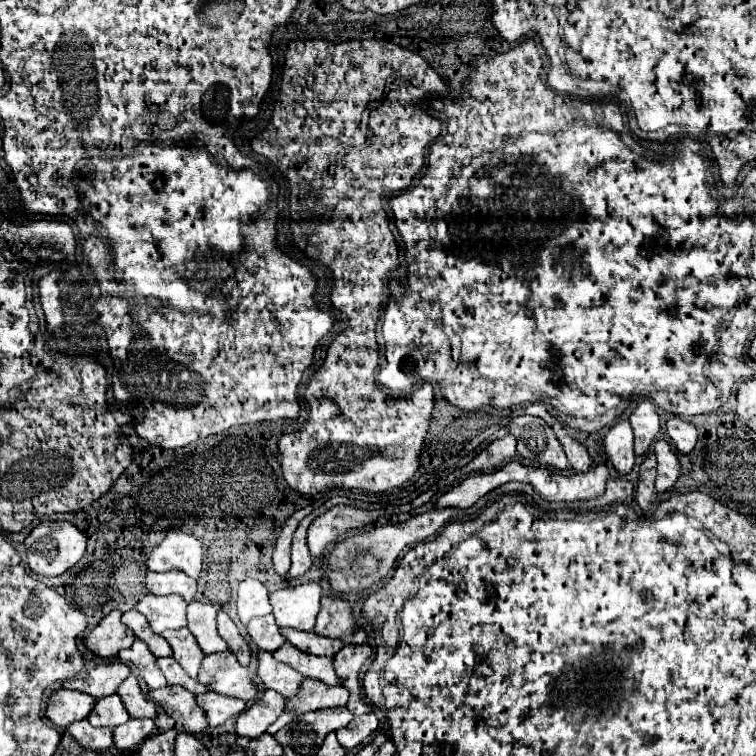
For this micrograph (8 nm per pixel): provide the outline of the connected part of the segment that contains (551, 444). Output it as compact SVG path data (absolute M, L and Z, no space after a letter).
M519 415L507 427L507 433L517 439L517 453L521 459L527 459L535 465L551 465L557 469L567 467L567 457L553 429L539 417Z

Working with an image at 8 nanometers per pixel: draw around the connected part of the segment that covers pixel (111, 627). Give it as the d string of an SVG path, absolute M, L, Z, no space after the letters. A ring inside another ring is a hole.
M111 611L85 637L83 643L93 655L103 659L113 659L121 649L131 647L133 641L135 641L135 635L131 635L131 629L121 621L121 611Z

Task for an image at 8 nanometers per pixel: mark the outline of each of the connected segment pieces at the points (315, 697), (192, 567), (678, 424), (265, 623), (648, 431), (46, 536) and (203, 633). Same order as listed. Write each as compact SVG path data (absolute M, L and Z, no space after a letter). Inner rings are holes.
M305 679L301 685L301 691L295 697L287 699L283 715L267 731L273 735L283 725L291 723L291 719L295 719L307 711L343 707L347 703L347 699L349 699L349 691L343 685L327 685L327 683L319 683L319 679Z
M169 531L169 535L153 549L147 567L149 571L171 571L181 569L193 579L199 577L203 563L201 543L193 535L185 535L181 531Z
M671 417L667 421L667 433L679 453L689 453L697 443L697 429L693 423L683 421L679 417Z
M265 615L265 617L257 617L257 619L249 621L247 633L251 635L253 643L259 649L265 649L265 651L271 651L271 653L277 651L285 643L285 639L279 633L279 625L275 623L273 615Z
M641 401L629 415L633 433L635 433L635 455L643 455L651 449L653 439L659 433L659 415L651 401Z
M43 521L25 539L25 547L27 547L27 565L31 567L31 571L45 575L45 577L57 577L57 575L63 575L65 571L69 571L85 555L87 537L73 523Z
M189 603L187 607L187 621L189 629L195 635L199 647L209 655L209 653L219 653L229 649L227 643L217 633L217 607L213 605L203 605L203 603Z

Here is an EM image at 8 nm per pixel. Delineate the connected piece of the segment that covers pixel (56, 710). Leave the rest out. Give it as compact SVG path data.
M59 689L47 705L47 717L57 727L67 727L73 721L87 719L87 715L91 713L91 707L95 707L93 697L79 693L79 691Z

